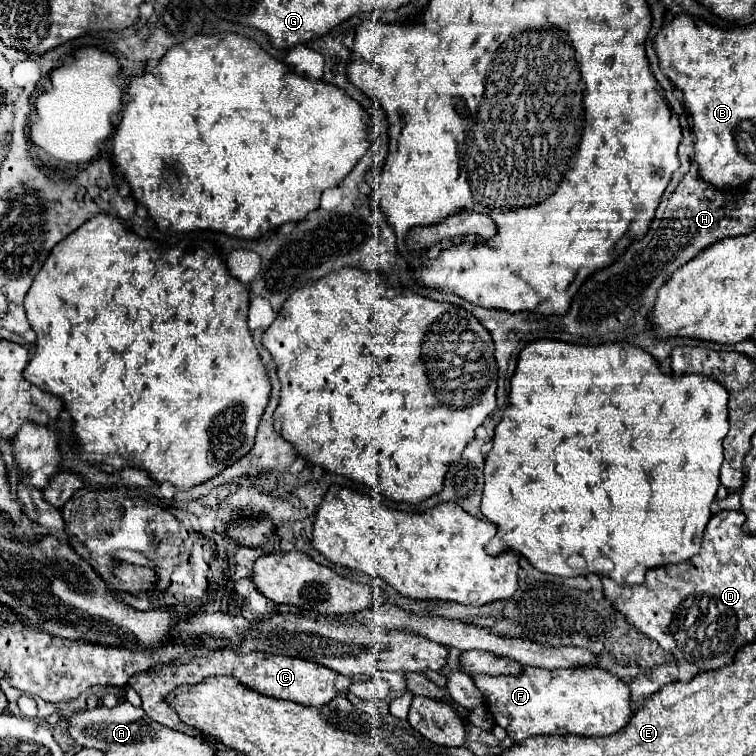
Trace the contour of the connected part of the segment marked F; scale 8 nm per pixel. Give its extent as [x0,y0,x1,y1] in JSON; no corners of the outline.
[475,665,633,743]

